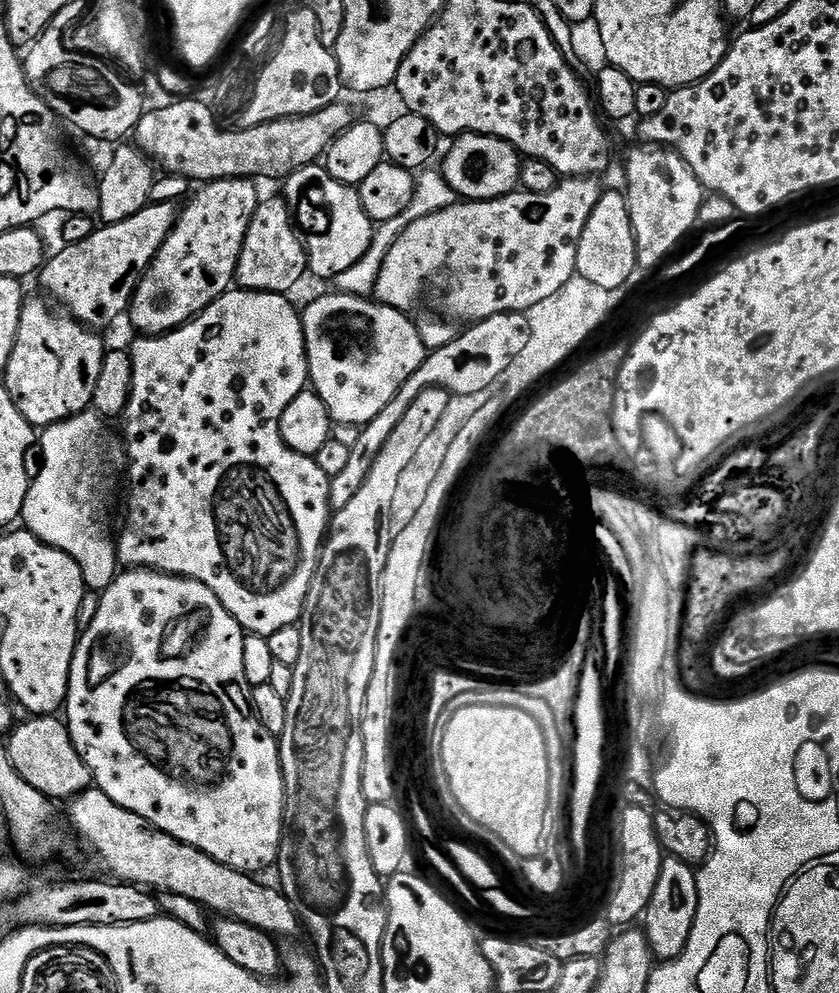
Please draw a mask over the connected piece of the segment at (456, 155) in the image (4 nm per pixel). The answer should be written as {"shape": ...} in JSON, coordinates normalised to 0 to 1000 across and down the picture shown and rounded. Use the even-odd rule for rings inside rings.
{"shape":[[[554,133],[538,142],[529,157],[527,176],[549,202],[588,201],[607,197],[620,189],[621,154],[608,143],[569,133]]]}

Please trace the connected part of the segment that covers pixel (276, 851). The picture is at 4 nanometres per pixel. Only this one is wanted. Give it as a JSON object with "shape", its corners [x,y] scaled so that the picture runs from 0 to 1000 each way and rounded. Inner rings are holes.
{"shape":[[[153,572],[144,575],[138,583],[133,585],[130,592],[124,593],[119,597],[119,609],[117,616],[112,619],[112,624],[107,630],[94,637],[91,646],[91,654],[88,655],[88,663],[83,671],[83,687],[81,688],[81,703],[79,706],[79,728],[81,738],[88,747],[88,755],[93,755],[93,759],[98,763],[98,767],[110,777],[110,784],[113,793],[120,794],[126,800],[126,804],[131,804],[141,812],[145,812],[150,816],[155,816],[160,820],[164,820],[174,828],[179,828],[182,834],[193,836],[200,842],[207,843],[212,848],[231,852],[236,856],[241,856],[241,860],[246,860],[250,864],[255,864],[260,868],[265,868],[265,872],[274,872],[285,878],[294,878],[297,880],[310,880],[313,874],[319,874],[336,859],[336,847],[341,841],[341,827],[338,824],[338,780],[336,779],[336,771],[334,770],[334,750],[330,742],[321,739],[312,731],[312,727],[306,725],[302,715],[300,706],[298,704],[297,689],[293,687],[293,671],[288,671],[288,651],[292,642],[291,632],[282,626],[277,619],[265,610],[265,606],[260,606],[260,602],[255,598],[255,594],[250,594],[241,586],[235,584],[223,584],[219,580],[204,580],[200,576],[182,576],[180,572]]]}

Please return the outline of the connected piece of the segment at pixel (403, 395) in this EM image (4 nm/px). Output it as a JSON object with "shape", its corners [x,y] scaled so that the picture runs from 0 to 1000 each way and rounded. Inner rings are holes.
{"shape":[[[600,314],[589,316],[578,322],[566,323],[554,334],[549,333],[540,342],[532,344],[532,348],[514,351],[507,358],[503,369],[479,385],[474,397],[465,401],[459,411],[451,416],[451,421],[446,421],[441,426],[433,428],[424,439],[424,447],[417,450],[417,462],[410,472],[393,483],[393,506],[392,513],[404,514],[411,512],[422,497],[431,493],[431,485],[441,477],[441,469],[446,469],[446,461],[460,449],[460,441],[470,437],[470,429],[479,425],[484,413],[493,409],[493,401],[503,397],[503,393],[509,391],[530,391],[540,400],[553,399],[561,401],[571,395],[580,396],[583,391],[596,377],[613,361],[617,361],[622,352],[632,343],[632,325],[628,323],[626,315],[622,314]]]}

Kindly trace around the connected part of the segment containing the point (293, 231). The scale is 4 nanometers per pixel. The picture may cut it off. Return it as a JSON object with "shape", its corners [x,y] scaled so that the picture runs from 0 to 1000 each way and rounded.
{"shape":[[[337,199],[330,201],[311,200],[303,211],[298,232],[284,260],[280,285],[297,294],[347,295],[347,290],[367,274],[367,254],[362,243],[343,211],[343,203]]]}

